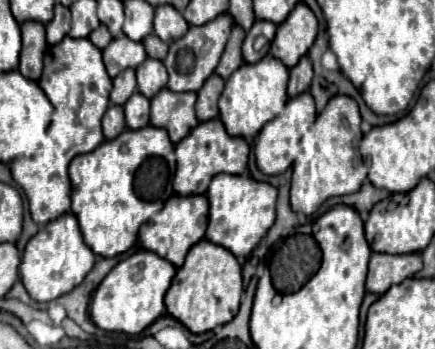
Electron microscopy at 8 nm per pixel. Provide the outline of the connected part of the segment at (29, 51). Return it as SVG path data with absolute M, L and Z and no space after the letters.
M28 20L22 24L22 52L20 52L20 66L18 70L30 78L38 80L42 74L42 56L48 48L44 24Z

